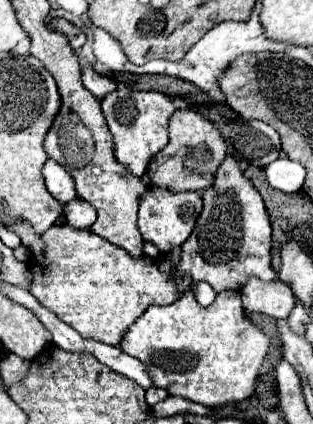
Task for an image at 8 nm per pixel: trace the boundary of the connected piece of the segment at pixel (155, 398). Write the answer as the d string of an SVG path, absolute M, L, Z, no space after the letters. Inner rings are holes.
M152 386L152 388L148 388L148 390L146 390L146 404L148 404L148 406L154 406L156 402L164 400L166 396L168 396L168 392L166 392L166 390Z

